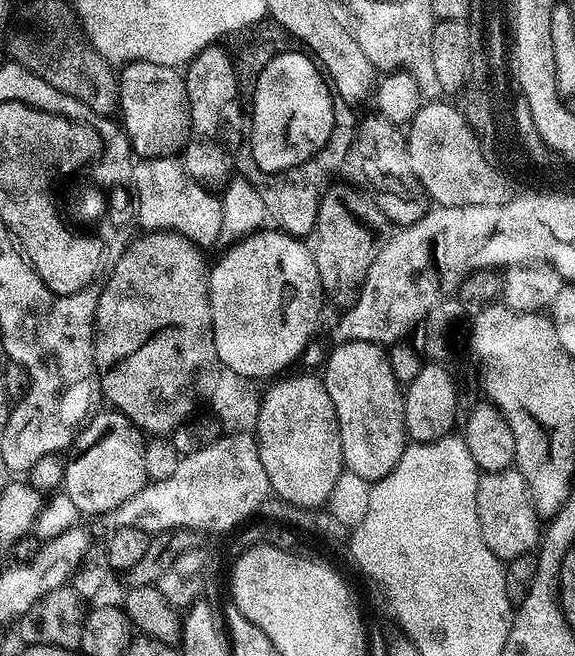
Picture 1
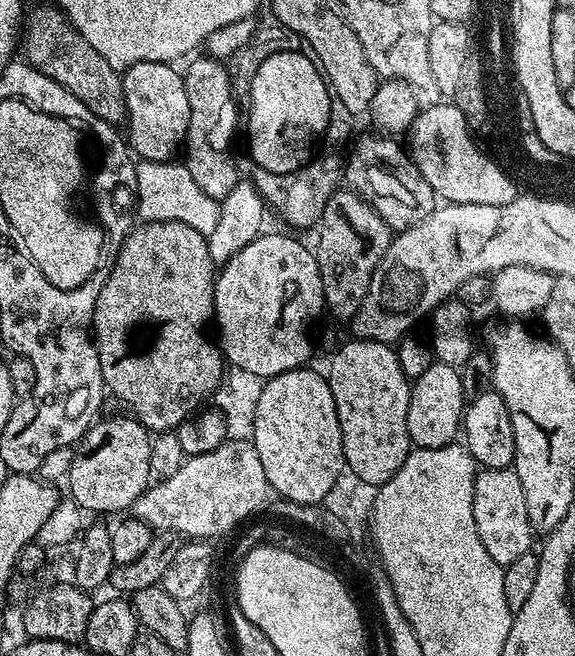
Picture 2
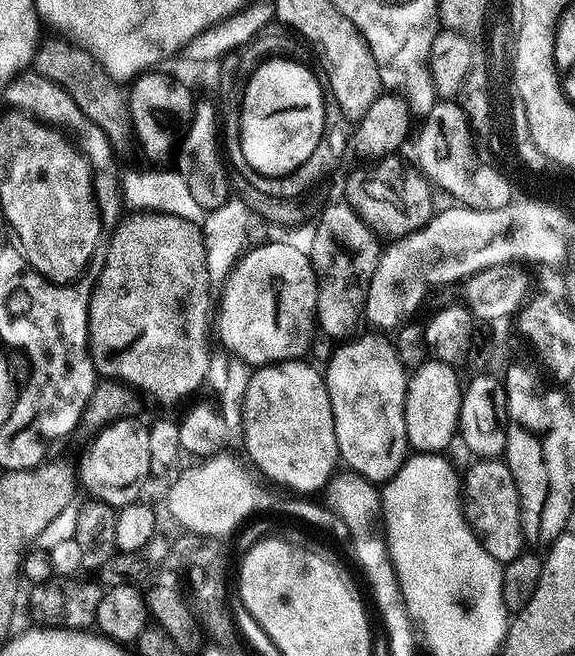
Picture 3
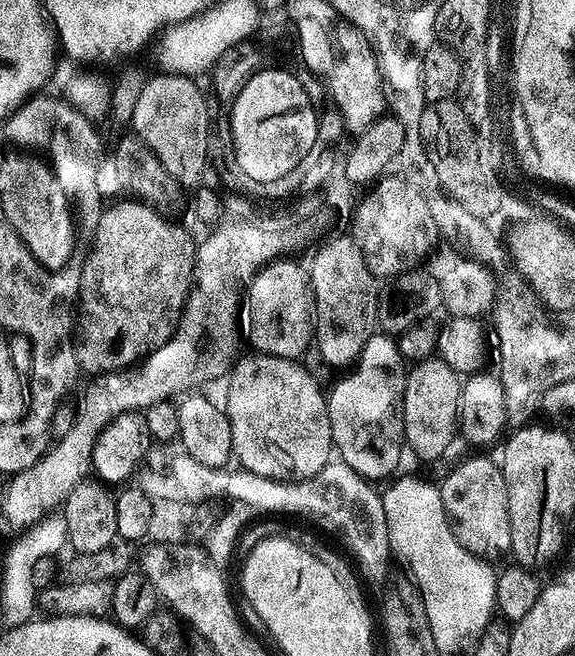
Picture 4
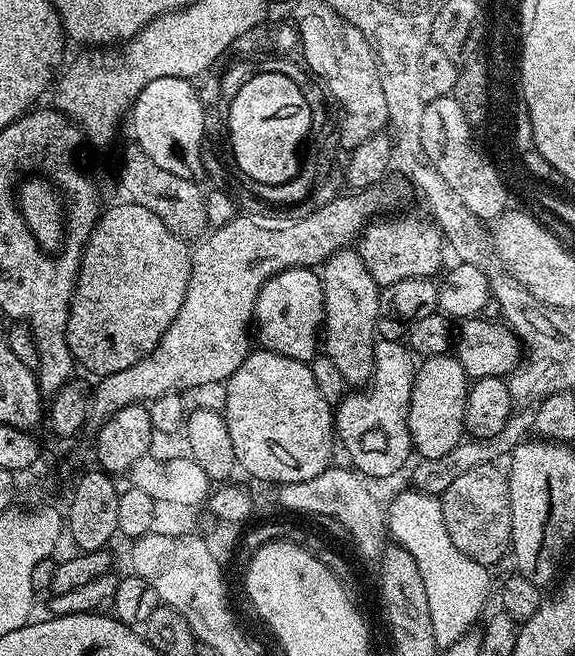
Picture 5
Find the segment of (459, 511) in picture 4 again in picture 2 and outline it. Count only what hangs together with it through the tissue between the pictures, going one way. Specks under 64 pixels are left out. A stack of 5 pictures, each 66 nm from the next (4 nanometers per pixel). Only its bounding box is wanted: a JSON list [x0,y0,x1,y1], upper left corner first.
[472,467,534,566]

